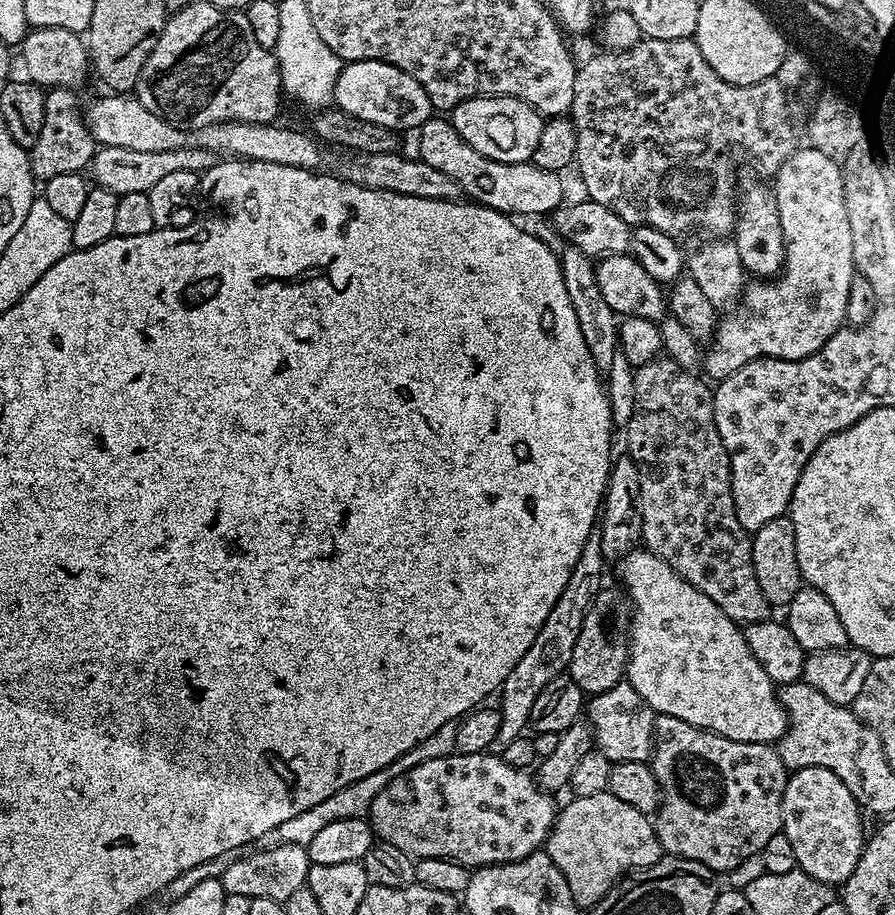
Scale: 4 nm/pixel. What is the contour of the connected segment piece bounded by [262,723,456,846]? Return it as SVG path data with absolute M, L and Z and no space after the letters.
M443 724L438 731L421 740L419 744L415 744L410 750L406 750L398 759L387 764L382 770L374 770L374 774L366 774L366 778L358 778L358 782L330 794L330 798L322 798L322 802L318 802L314 806L302 810L302 814L294 814L294 818L286 818L286 822L282 822L282 826L270 830L263 836L263 843L268 846L275 843L303 844L306 846L310 842L310 838L314 838L314 834L318 834L318 830L322 830L322 826L326 826L327 823L336 822L338 818L364 816L371 809L377 794L396 776L410 770L415 764L421 764L423 760L438 758L439 756L451 756L455 751L456 724Z

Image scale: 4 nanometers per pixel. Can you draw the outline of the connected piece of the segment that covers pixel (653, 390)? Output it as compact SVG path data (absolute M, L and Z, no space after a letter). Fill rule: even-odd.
M667 354L639 365L634 371L635 399L633 414L623 429L628 443L626 455L638 468L640 491L640 540L647 551L662 558L678 574L702 590L706 598L737 622L763 620L770 605L754 578L752 537L738 522L732 497L732 467L722 434L714 422L713 389L696 377L695 371L678 366Z

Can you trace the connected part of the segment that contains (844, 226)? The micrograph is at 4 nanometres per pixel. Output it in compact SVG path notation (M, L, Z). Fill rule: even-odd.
M797 147L775 169L774 191L785 238L783 269L775 278L753 279L734 307L719 317L710 340L712 349L709 352L707 349L702 360L702 368L713 376L713 381L726 379L734 370L746 366L746 362L761 356L774 356L779 360L806 358L819 350L845 323L846 302L850 298L850 282L854 275L854 246L850 242L850 218L846 218L844 174L835 155L827 156L830 154L821 147L804 147Z

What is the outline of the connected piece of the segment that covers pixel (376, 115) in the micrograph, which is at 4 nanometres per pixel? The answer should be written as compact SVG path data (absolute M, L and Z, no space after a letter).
M354 60L340 69L333 96L335 105L352 117L378 122L396 131L419 129L433 115L432 100L424 87L410 74L381 60Z

